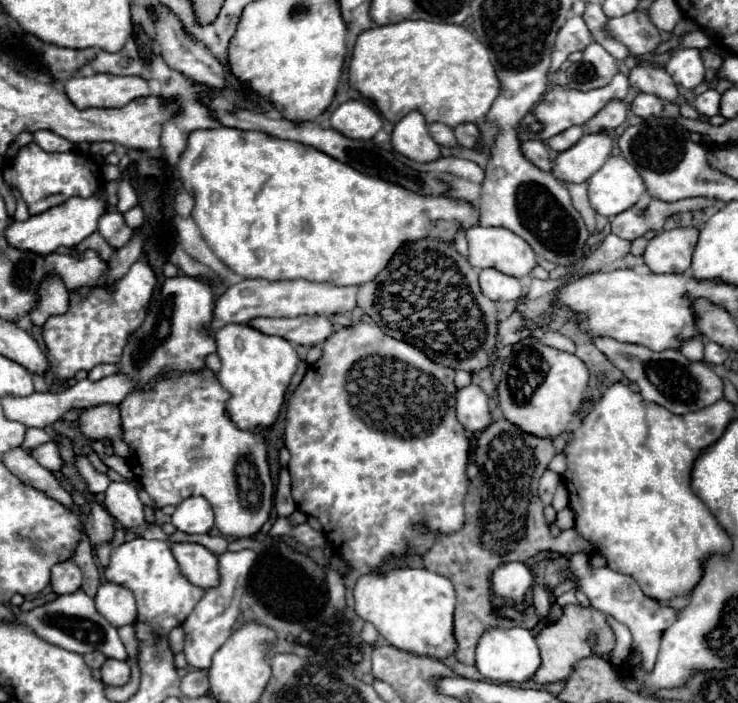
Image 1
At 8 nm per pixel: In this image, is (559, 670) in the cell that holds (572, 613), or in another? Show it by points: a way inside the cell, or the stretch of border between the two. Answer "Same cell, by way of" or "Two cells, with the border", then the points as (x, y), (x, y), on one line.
Same cell, by way of (566, 642)

